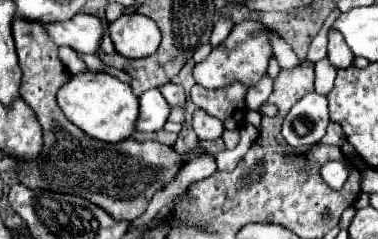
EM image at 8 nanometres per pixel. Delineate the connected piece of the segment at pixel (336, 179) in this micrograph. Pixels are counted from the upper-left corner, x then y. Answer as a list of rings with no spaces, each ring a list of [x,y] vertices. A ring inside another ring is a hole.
[[[327,162],[321,170],[321,176],[333,190],[341,190],[347,180],[347,168],[341,162]]]

